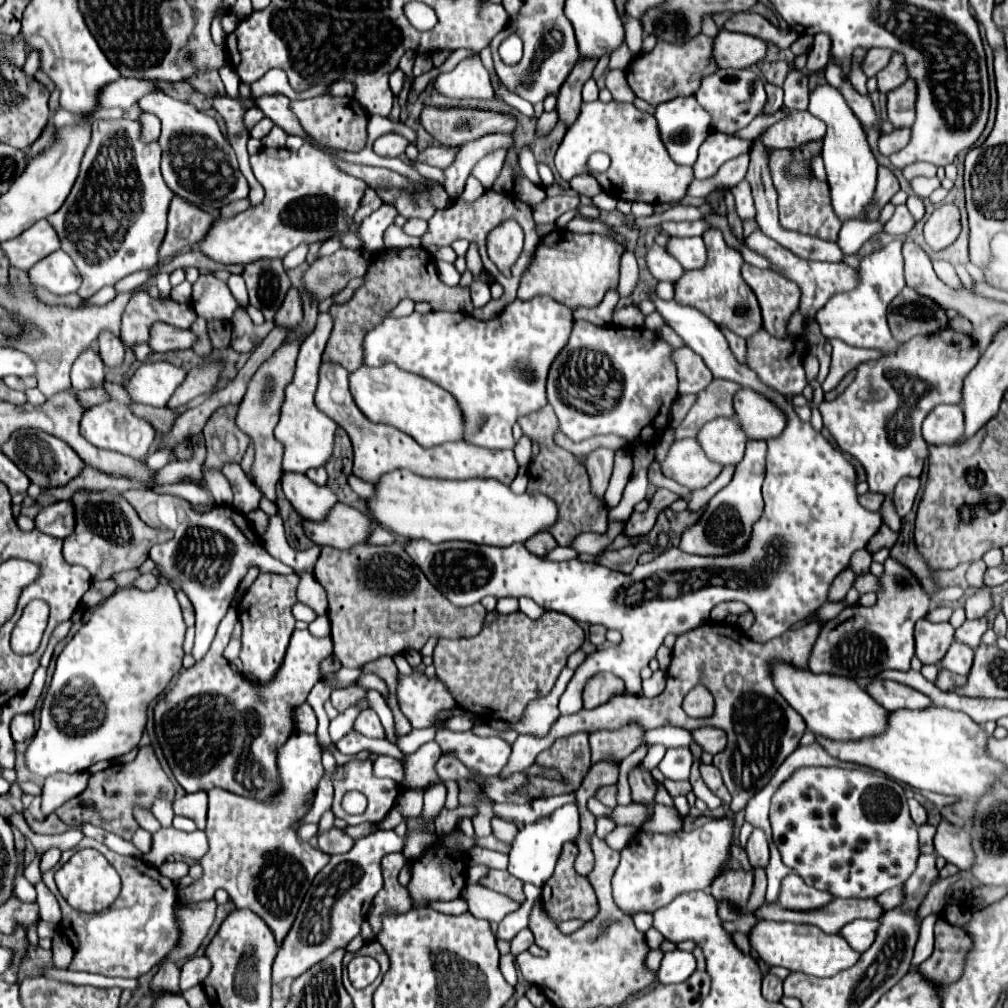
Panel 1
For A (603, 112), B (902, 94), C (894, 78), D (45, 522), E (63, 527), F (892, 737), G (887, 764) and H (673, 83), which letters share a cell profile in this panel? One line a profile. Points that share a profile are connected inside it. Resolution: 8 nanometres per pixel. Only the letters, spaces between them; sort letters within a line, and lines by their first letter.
A
B
C
D E
F G
H

